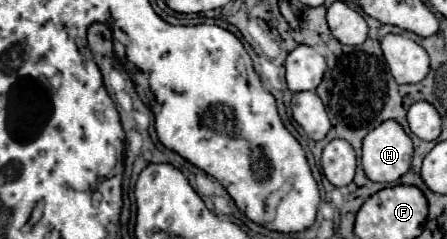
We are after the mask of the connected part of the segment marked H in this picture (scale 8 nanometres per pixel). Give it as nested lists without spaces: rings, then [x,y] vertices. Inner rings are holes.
[[[385,120],[363,138],[363,170],[373,182],[397,182],[411,166],[413,142],[395,122]]]

